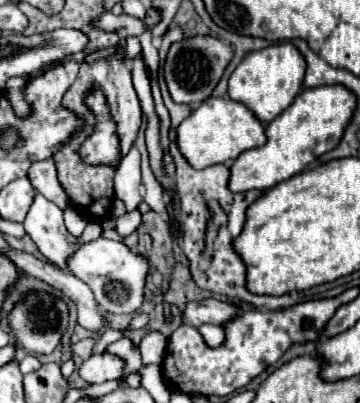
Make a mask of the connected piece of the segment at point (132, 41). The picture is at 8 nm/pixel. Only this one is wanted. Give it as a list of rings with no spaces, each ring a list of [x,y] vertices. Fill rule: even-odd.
[[[137,36],[126,39],[126,59],[133,60],[141,52],[140,40]]]

